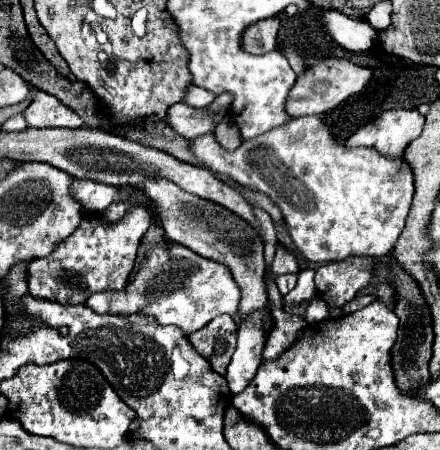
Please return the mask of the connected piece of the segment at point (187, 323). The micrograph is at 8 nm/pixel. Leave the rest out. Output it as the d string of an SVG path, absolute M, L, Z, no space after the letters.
M165 240L165 246L153 246L149 248L149 252L145 252L145 260L141 260L141 266L135 274L135 278L131 282L127 282L127 286L121 292L97 292L93 296L87 298L87 306L91 310L95 310L97 314L145 314L145 316L153 316L159 324L173 324L177 328L181 328L181 332L185 336L201 330L205 324L209 324L213 318L221 316L221 314L231 314L235 316L237 306L239 306L239 286L233 280L231 272L227 266L201 258L199 254L195 254L193 250Z

